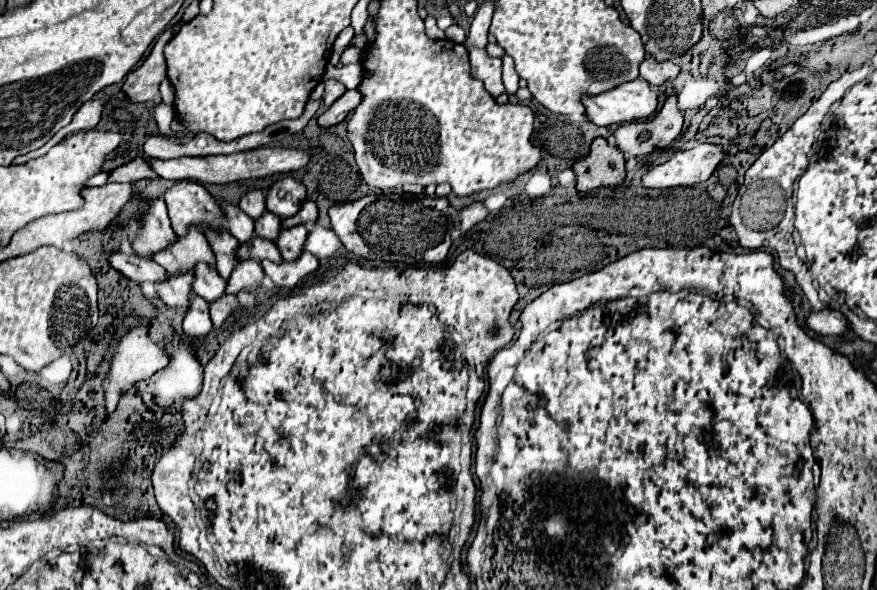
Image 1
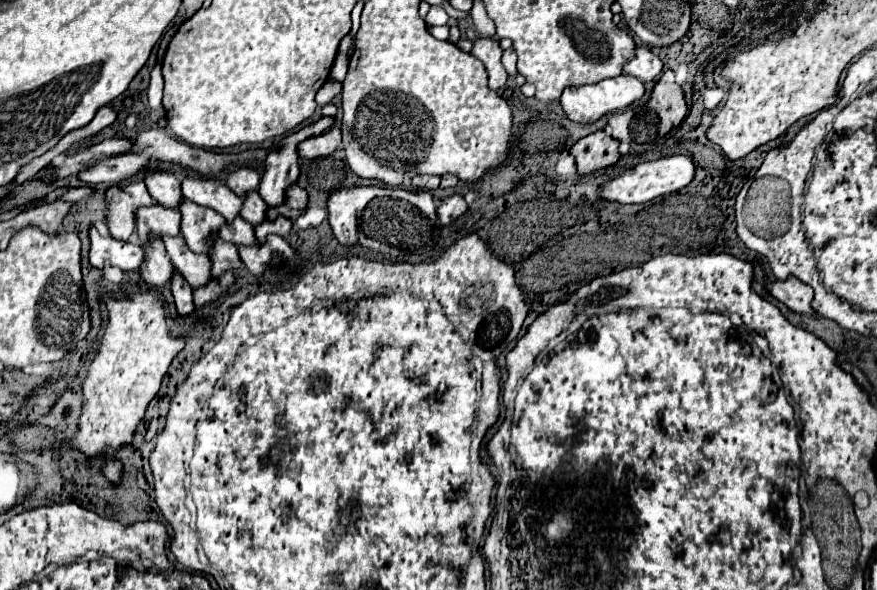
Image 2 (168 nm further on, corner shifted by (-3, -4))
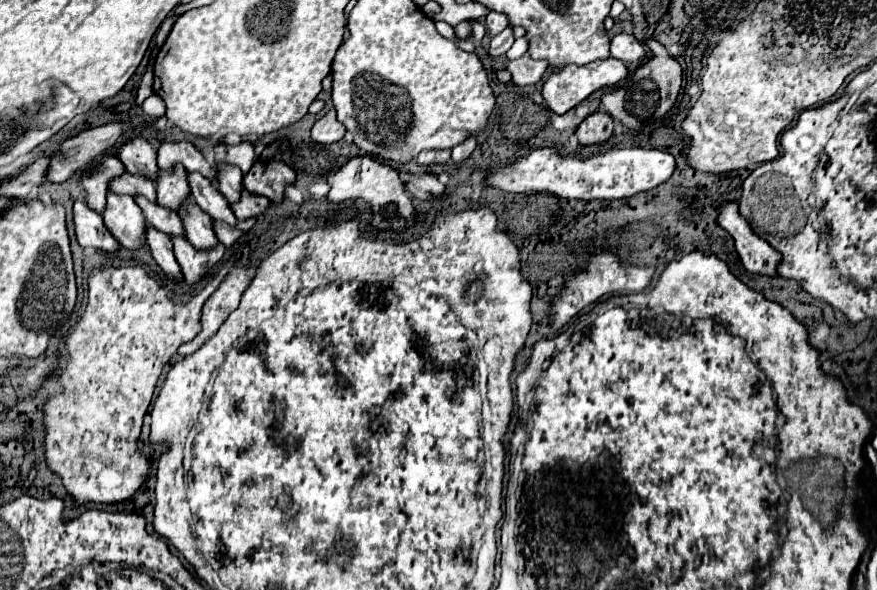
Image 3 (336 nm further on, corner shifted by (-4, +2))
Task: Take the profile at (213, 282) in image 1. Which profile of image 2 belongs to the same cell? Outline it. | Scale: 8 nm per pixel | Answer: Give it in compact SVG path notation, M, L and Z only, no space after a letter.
M164 235L162 241L164 241L166 251L168 251L172 263L176 265L178 273L180 273L194 289L206 285L206 283L212 279L208 255L192 253L192 251L186 247L182 235L178 235L178 237L168 237L168 235Z

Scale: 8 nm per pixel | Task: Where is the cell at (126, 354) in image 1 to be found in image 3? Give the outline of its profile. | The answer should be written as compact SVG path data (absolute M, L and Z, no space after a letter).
M233 259L223 263L209 283L187 303L173 303L165 288L149 277L143 267L105 265L91 271L87 306L81 321L65 335L69 359L57 373L63 393L49 395L43 405L45 463L49 471L63 479L73 507L91 501L121 503L143 485L151 461L137 449L137 439L157 379L177 347L201 331L199 317L203 303L231 267Z

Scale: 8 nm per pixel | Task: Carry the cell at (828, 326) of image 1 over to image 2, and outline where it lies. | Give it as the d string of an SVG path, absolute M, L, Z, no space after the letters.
M788 277L786 281L774 281L768 285L768 291L794 313L814 315L814 309L812 309L814 291L810 285L800 283L796 277Z

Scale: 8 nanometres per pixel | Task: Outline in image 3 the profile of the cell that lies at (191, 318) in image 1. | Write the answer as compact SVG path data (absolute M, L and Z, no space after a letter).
M147 225L147 245L149 245L151 255L153 255L153 259L157 261L157 265L159 265L169 277L173 277L175 281L181 281L183 275L181 275L179 263L177 263L175 257L173 257L173 245L171 245L169 235L165 235L165 233L157 231L155 227Z

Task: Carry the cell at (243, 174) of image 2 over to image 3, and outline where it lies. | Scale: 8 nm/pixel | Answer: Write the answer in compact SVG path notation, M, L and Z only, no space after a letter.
M241 141L237 145L219 143L215 145L215 161L217 163L231 163L237 165L243 173L247 173L255 161L253 145L249 141Z

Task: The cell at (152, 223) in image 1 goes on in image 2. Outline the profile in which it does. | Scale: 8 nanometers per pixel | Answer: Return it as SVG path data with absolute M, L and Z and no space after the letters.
M134 179L126 185L114 185L106 191L108 199L108 229L114 239L130 241L136 231L136 209L152 207L154 199L146 191L142 179Z

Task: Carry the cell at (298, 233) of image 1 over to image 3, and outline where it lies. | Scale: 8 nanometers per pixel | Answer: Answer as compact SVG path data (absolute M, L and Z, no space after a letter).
M243 189L243 197L239 197L239 201L235 205L231 205L231 211L235 213L235 217L239 221L243 221L247 217L257 217L267 207L269 207L269 199L267 197L255 195L255 193L247 193L247 189Z

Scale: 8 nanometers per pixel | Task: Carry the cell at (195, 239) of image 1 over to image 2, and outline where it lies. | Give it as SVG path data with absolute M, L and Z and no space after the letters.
M152 205L148 209L138 209L136 219L138 219L136 233L140 237L142 247L146 247L150 243L148 235L156 235L158 239L162 239L162 235L180 235L182 215L176 209Z

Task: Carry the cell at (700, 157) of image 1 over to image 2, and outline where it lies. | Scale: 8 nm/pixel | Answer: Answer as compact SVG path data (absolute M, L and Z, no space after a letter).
M672 155L672 157L662 157L656 161L640 163L628 173L616 177L614 181L608 181L602 189L602 197L608 201L618 201L618 203L646 203L652 201L660 195L670 195L678 189L684 189L686 185L692 183L696 173L696 167L692 163L690 155Z

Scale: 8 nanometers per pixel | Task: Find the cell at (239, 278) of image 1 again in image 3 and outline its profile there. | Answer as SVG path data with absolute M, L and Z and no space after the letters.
M191 197L181 203L181 207L177 209L177 215L181 217L185 237L195 245L195 249L209 249L219 243L219 239L213 233L211 217L203 213Z

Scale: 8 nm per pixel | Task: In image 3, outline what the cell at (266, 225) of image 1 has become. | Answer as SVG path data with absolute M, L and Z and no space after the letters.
M217 165L217 173L219 173L219 179L215 179L213 183L223 193L223 197L229 203L239 201L239 193L243 189L243 185L241 185L243 173L239 169L235 169L235 165Z

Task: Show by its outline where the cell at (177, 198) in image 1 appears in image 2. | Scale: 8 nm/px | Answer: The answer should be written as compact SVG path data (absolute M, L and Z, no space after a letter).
M156 171L156 173L148 173L144 181L156 203L160 203L168 209L178 209L178 203L182 203L182 199L184 199L180 179L176 179L170 173Z

